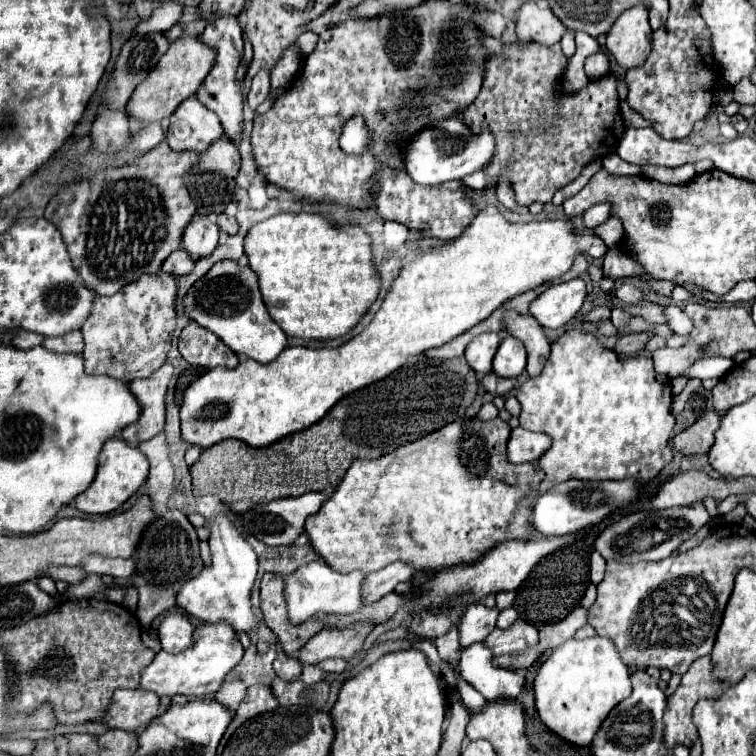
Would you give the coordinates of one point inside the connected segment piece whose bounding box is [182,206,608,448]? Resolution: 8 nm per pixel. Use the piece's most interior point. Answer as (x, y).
(446, 291)

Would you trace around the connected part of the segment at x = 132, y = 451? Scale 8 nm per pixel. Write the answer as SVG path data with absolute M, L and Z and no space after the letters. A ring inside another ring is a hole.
M110 438L100 452L100 464L94 482L90 484L88 490L84 490L80 496L76 496L76 508L86 512L86 514L108 514L120 508L146 480L148 476L148 460L140 450L128 446L120 438Z

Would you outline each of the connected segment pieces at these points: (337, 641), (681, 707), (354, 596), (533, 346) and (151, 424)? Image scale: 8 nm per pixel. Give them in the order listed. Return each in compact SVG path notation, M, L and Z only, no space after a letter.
M358 624L348 630L322 630L314 634L306 646L300 650L300 664L318 664L328 658L344 658L350 660L362 650L366 636L372 626Z
M700 658L700 660L692 662L688 672L682 676L680 686L668 698L668 706L666 706L666 712L664 712L664 746L674 748L676 744L682 744L682 746L690 748L698 740L698 730L692 724L692 708L696 706L698 700L702 700L702 698L720 698L722 692L724 692L722 684L712 678L710 668L712 668L710 658Z
M324 560L302 564L298 570L294 570L292 574L288 574L284 578L284 600L288 606L288 620L296 626L296 624L306 622L310 616L314 616L318 612L352 614L352 612L360 610L364 606L362 598L360 598L362 578L366 578L366 574L360 570L354 570L348 574L334 572Z
M512 310L504 312L502 322L504 322L506 334L518 338L526 346L526 352L528 352L526 372L530 378L536 378L542 372L544 362L548 360L548 354L550 354L550 342L544 336L542 326L530 314L516 314Z
M164 364L150 378L144 378L144 380L138 378L130 382L130 390L140 404L140 416L136 424L128 424L122 430L122 438L128 444L146 442L148 438L154 438L158 432L164 430L164 422L166 422L164 396L166 396L166 388L172 378L172 372L174 368L170 364Z

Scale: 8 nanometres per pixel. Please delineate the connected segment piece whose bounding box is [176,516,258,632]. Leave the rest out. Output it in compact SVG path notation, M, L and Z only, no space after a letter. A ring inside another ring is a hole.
M216 516L206 524L210 530L210 550L212 550L212 568L204 568L200 576L192 578L178 592L176 606L184 610L186 616L204 620L204 622L226 622L234 630L248 632L254 626L250 592L254 586L258 558L252 546L238 534L236 526L226 516Z

